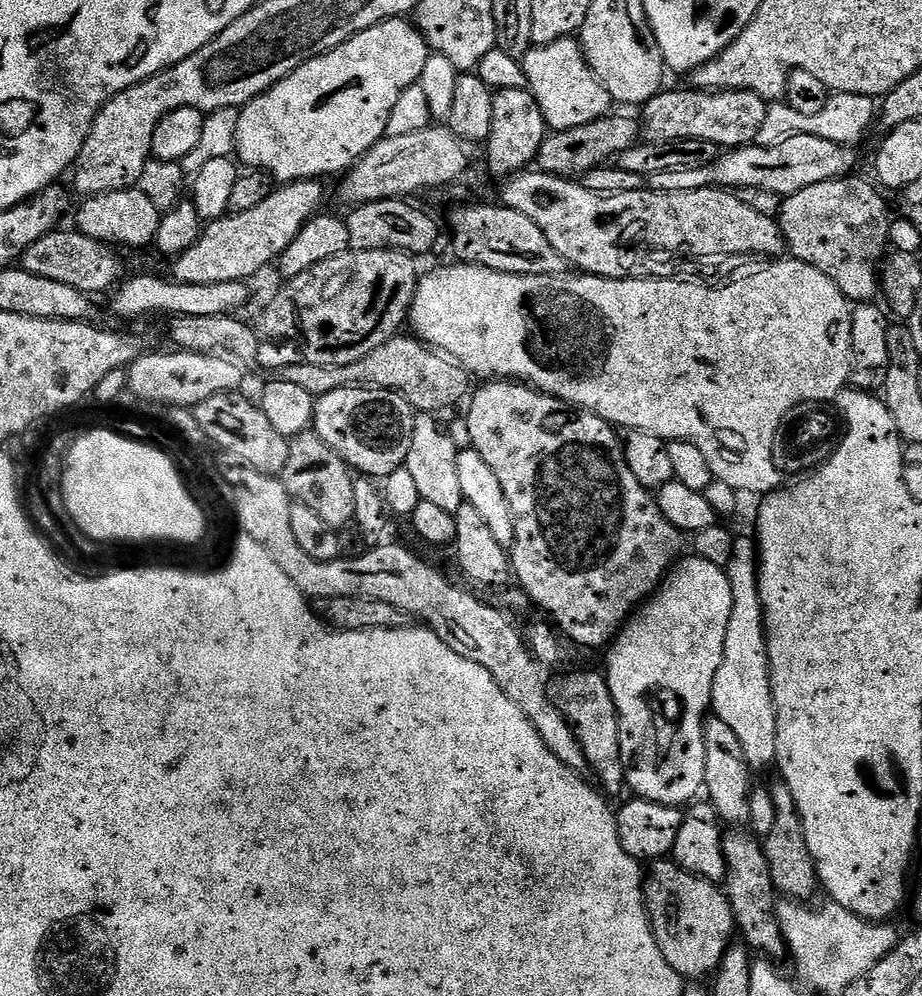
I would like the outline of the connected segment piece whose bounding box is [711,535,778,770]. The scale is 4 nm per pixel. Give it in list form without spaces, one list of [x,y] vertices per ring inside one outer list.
[[[740,536],[733,542],[732,553],[726,563],[734,606],[730,610],[722,666],[718,666],[714,674],[711,711],[715,719],[726,722],[726,726],[734,730],[738,742],[742,742],[742,754],[746,754],[748,767],[759,770],[771,769],[776,763],[778,722],[772,697],[772,680],[768,676],[768,643],[764,637],[764,611],[760,601],[758,544],[749,536]]]

